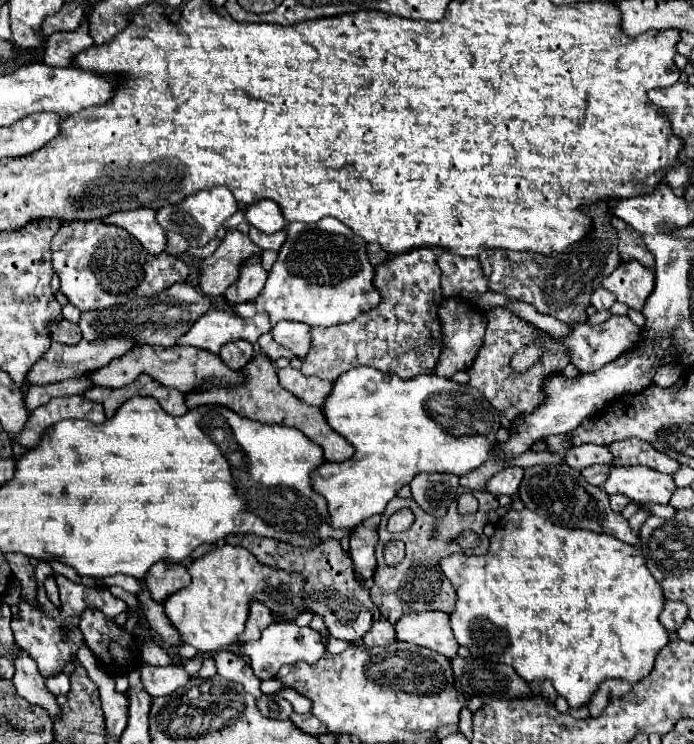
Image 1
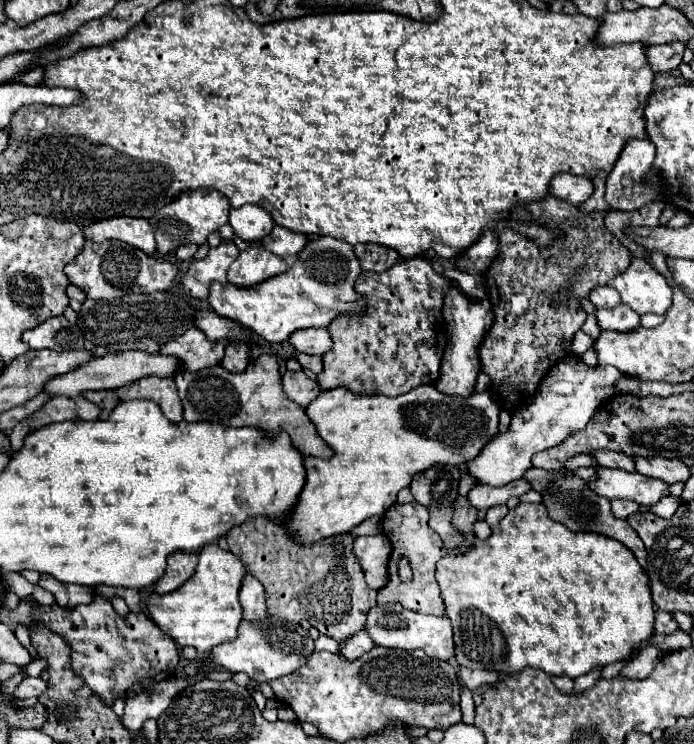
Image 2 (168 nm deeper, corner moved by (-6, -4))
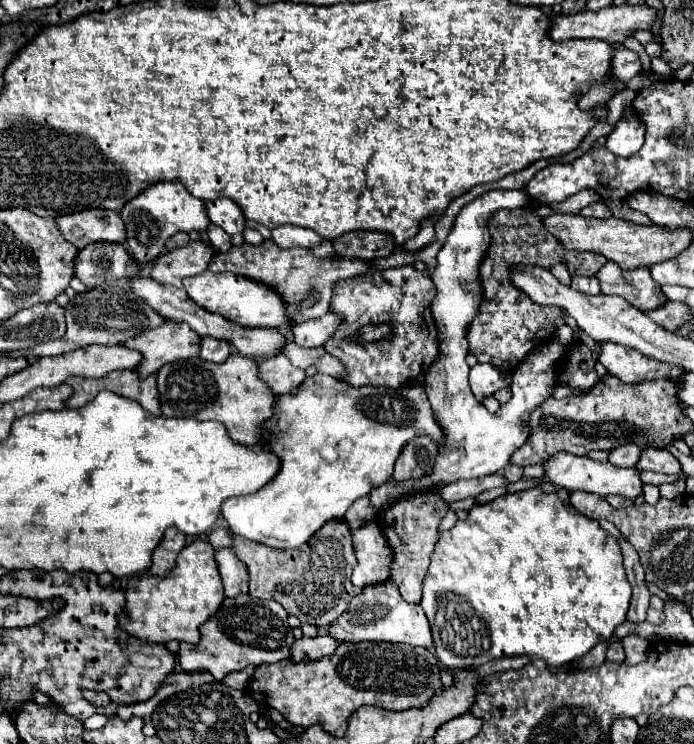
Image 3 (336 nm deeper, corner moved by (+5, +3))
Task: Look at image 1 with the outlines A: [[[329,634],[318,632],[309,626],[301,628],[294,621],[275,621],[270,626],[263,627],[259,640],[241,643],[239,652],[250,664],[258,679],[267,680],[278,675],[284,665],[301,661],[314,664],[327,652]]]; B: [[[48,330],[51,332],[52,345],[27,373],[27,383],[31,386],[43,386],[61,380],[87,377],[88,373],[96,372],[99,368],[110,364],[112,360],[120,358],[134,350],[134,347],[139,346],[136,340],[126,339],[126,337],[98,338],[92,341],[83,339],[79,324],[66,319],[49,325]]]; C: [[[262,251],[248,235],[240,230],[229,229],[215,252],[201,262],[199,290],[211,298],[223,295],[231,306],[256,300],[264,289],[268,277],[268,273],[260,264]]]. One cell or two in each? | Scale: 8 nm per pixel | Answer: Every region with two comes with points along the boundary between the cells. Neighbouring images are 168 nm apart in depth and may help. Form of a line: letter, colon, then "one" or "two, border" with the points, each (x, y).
A: one
B: two, border (82, 338), (75, 344), (52, 341)
C: two, border (259, 258), (248, 259), (239, 269), (237, 278), (222, 294)

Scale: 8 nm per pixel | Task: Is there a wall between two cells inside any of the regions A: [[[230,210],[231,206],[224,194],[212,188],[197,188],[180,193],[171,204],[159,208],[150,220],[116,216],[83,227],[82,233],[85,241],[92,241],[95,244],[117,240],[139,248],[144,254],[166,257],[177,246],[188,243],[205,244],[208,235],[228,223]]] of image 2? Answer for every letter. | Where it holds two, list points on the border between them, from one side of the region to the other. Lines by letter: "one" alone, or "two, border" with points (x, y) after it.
A: two, border (150, 220), (150, 226), (155, 239), (156, 253)

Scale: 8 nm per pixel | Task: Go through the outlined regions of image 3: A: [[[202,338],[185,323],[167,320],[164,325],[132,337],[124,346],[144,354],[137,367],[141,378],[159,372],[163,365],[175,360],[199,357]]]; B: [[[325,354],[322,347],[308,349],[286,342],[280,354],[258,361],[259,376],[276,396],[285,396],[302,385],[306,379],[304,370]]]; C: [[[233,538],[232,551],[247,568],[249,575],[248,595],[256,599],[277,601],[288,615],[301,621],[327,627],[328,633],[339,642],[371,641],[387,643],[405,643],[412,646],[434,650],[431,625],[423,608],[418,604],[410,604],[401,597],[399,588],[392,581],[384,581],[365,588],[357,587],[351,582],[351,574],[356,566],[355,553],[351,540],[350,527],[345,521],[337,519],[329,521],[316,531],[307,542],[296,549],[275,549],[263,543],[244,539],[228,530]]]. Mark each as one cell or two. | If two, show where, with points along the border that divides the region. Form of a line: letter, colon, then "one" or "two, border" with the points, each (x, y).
A: one
B: two, border (280, 353), (295, 366), (303, 370)
C: two, border (363, 588), (346, 608), (327, 627)

